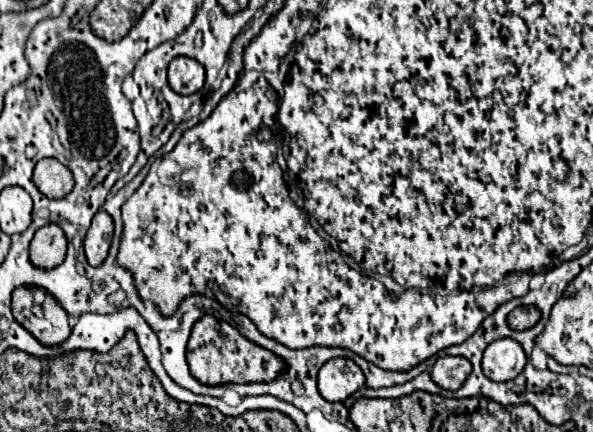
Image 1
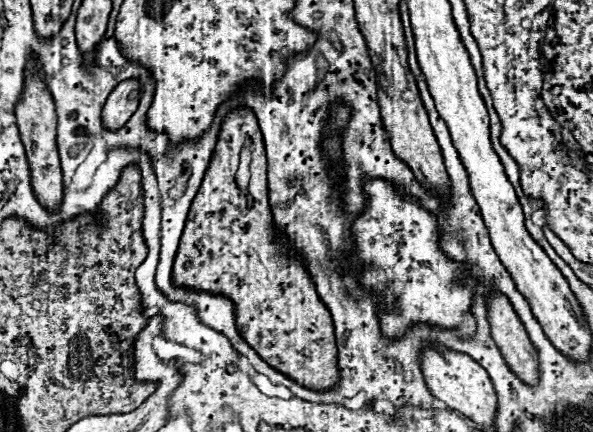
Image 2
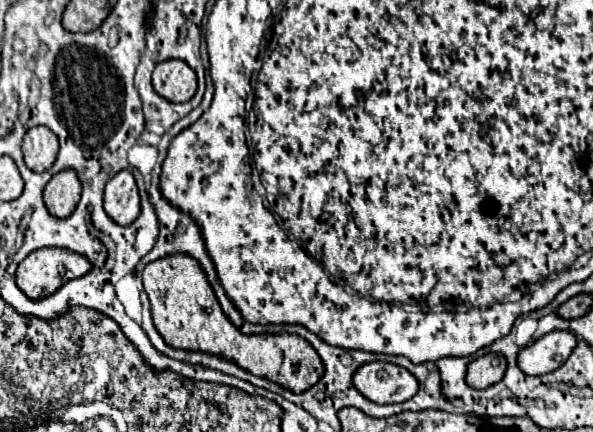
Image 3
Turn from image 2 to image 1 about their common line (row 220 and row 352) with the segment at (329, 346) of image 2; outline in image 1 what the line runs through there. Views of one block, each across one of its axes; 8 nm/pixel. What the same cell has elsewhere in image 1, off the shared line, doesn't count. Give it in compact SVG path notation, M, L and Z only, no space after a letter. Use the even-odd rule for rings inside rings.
M204 314L192 326L188 346L186 346L186 360L188 360L192 376L200 380L202 384L210 384L210 386L230 384L230 382L238 382L238 384L272 382L286 368L280 356L246 340L236 328L212 314Z

